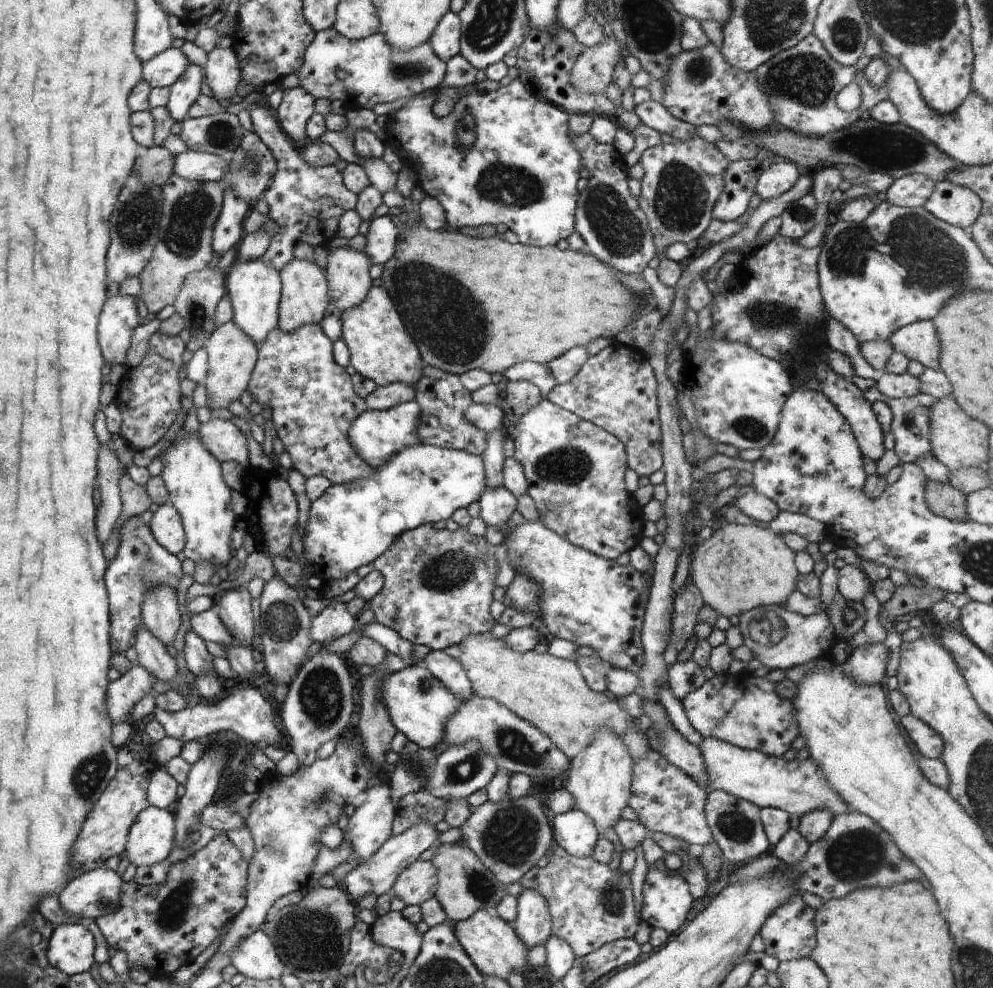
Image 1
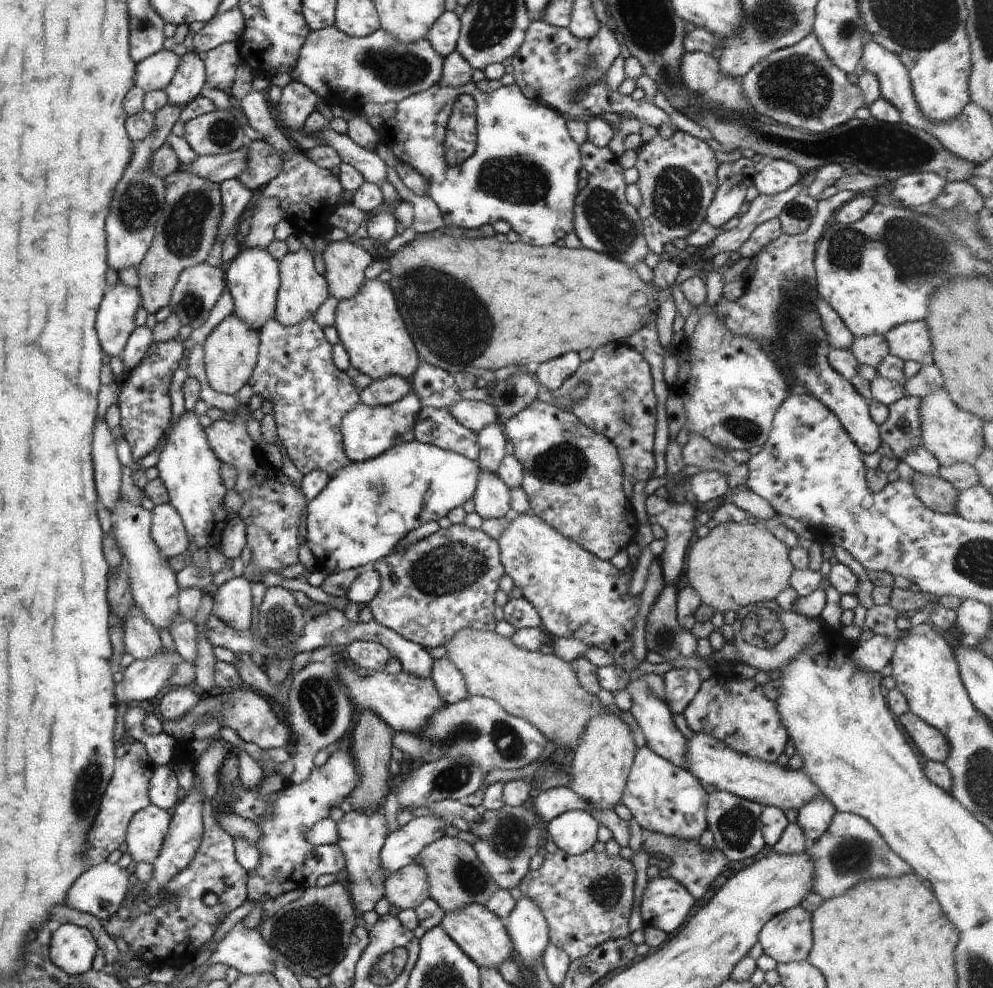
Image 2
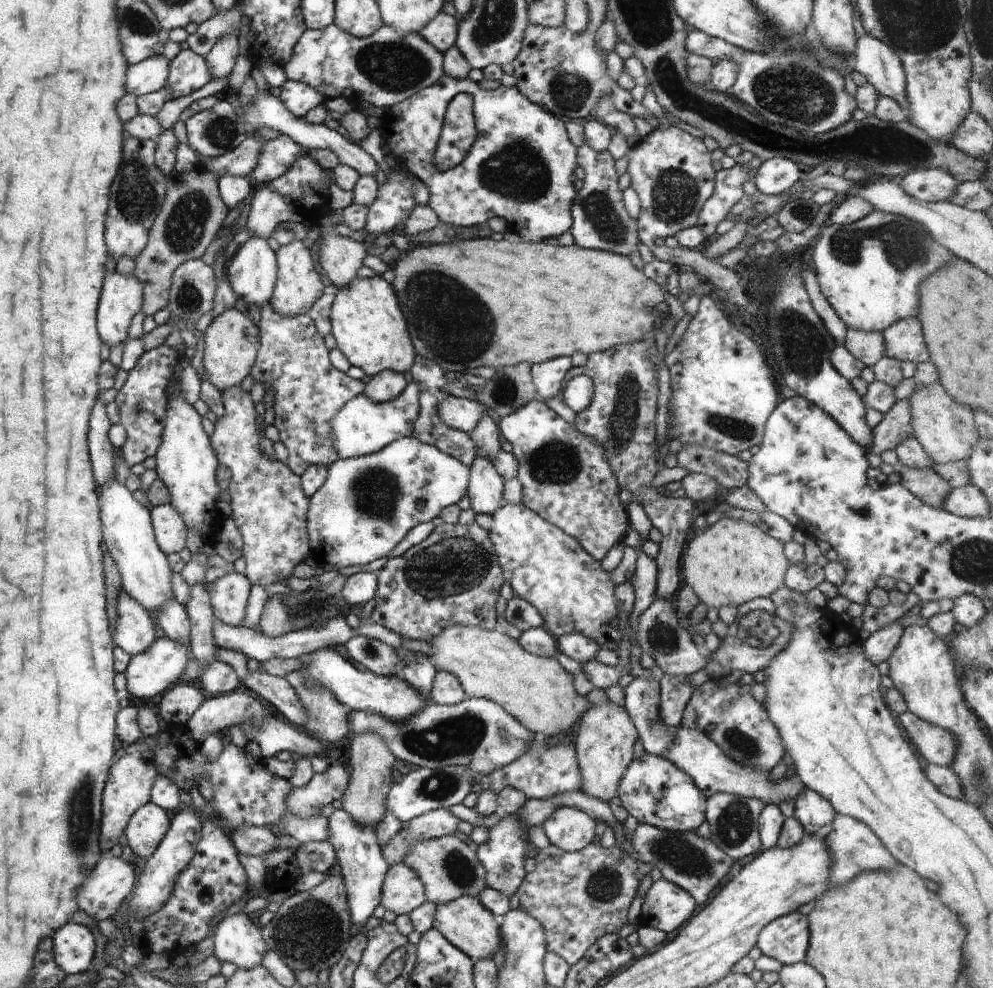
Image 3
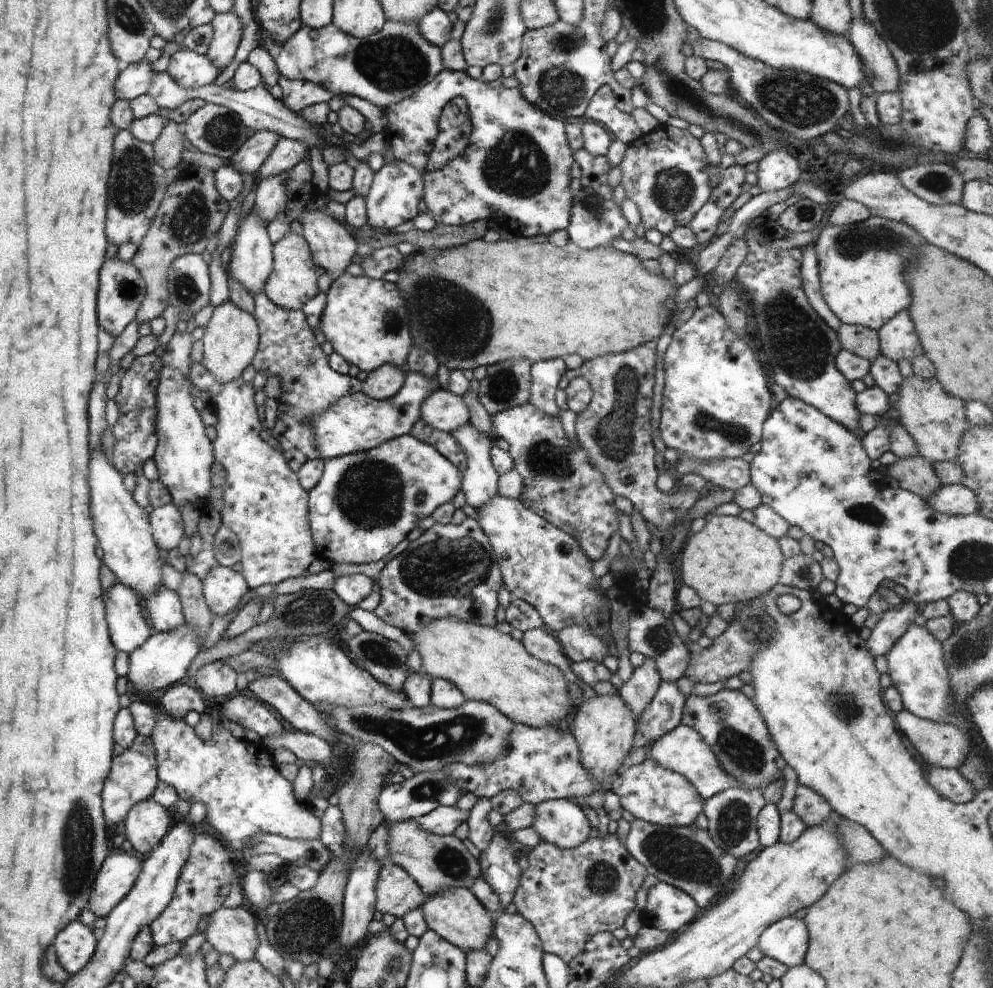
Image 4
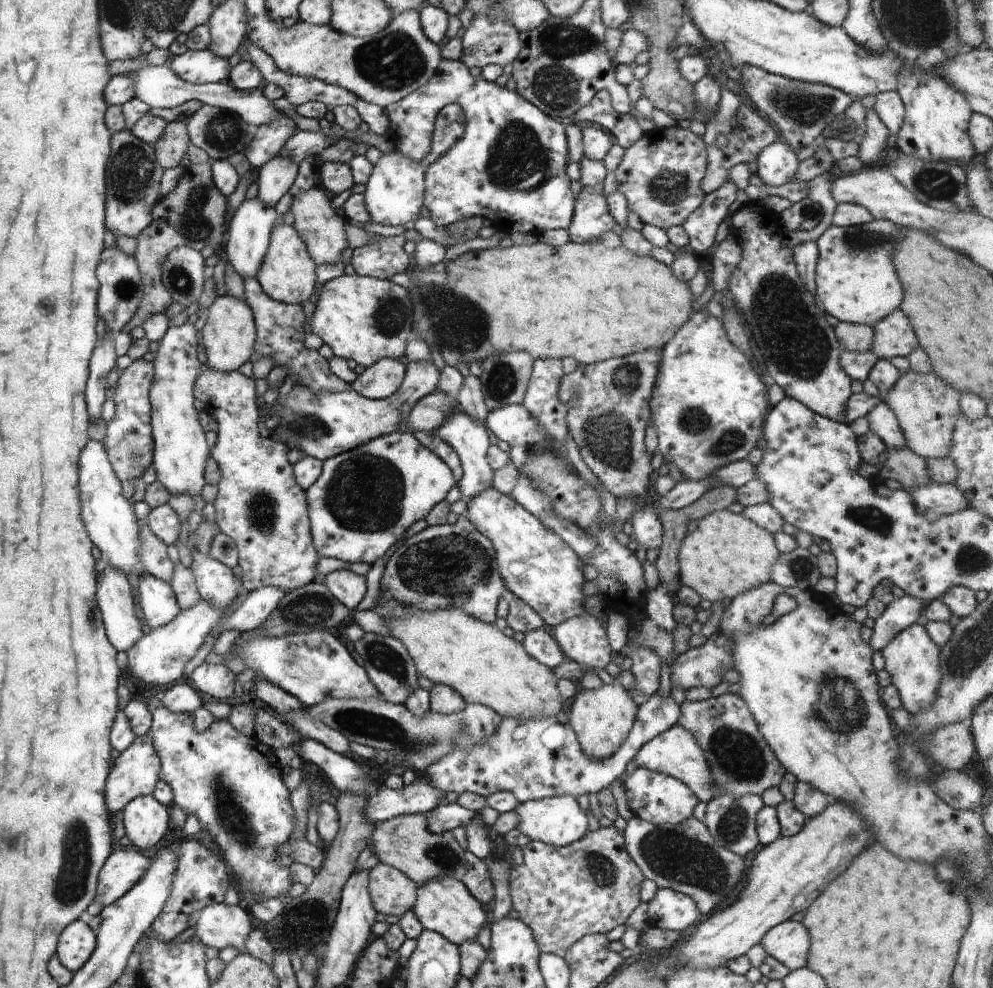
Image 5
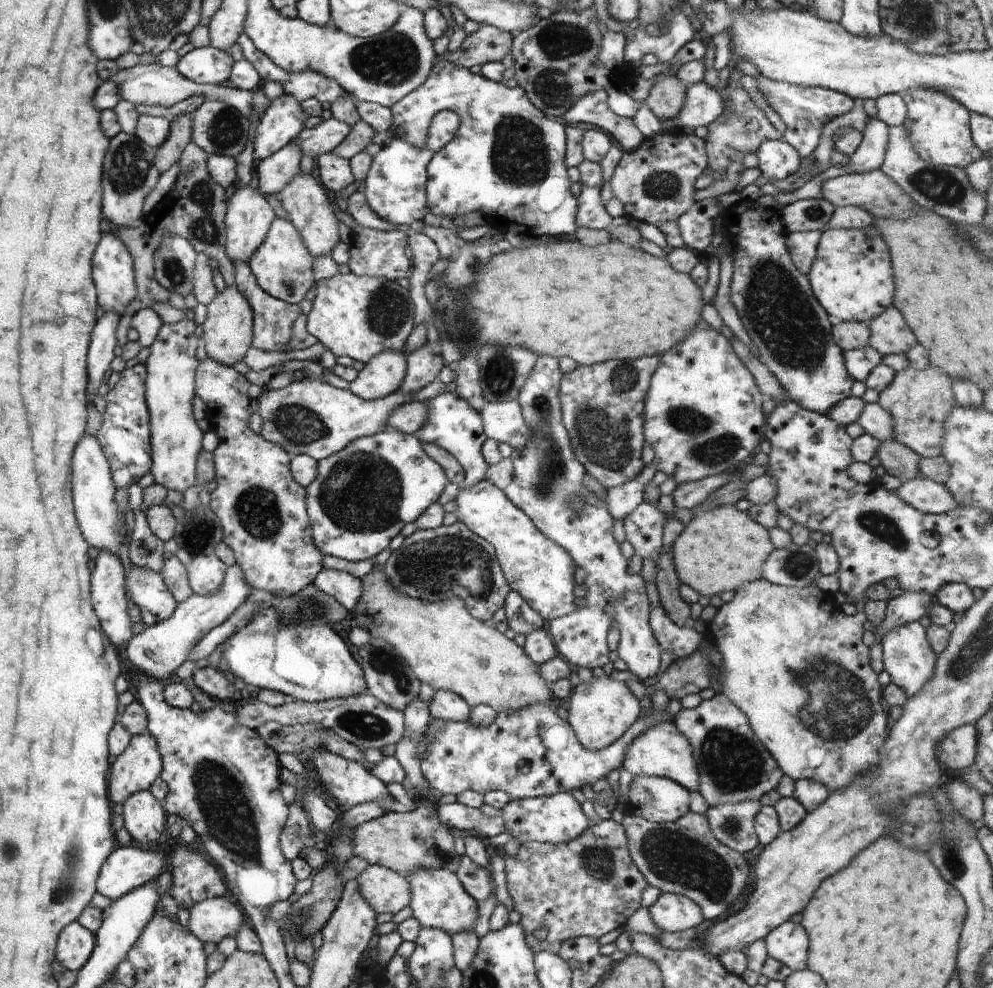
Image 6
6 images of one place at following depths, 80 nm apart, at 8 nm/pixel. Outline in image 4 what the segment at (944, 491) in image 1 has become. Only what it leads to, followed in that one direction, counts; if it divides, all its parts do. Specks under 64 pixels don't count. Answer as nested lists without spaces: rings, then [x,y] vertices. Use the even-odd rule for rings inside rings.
[[[923,457],[897,459],[886,468],[886,477],[894,477],[899,487],[917,494],[919,498],[930,498],[941,484],[932,468],[932,463]]]

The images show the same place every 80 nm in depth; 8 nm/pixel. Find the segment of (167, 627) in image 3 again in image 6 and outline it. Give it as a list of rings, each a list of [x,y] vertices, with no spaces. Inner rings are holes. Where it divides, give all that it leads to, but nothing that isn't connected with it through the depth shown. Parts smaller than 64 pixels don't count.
[[[134,567],[127,578],[129,597],[141,610],[142,620],[151,627],[174,616],[178,606],[162,574]]]

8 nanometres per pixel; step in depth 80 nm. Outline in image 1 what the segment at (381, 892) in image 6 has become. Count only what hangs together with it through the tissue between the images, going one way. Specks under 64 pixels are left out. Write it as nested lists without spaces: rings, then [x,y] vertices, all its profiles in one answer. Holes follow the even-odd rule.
[[[416,859],[398,875],[391,894],[406,905],[421,905],[435,896],[437,884],[437,870],[432,861]]]

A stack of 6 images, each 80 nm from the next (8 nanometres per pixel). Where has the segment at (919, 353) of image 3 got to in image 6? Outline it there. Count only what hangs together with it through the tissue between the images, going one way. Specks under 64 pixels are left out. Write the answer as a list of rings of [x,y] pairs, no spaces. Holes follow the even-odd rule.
[[[894,306],[872,319],[868,326],[871,330],[869,346],[882,356],[907,354],[917,344],[917,338],[902,318],[902,313]]]

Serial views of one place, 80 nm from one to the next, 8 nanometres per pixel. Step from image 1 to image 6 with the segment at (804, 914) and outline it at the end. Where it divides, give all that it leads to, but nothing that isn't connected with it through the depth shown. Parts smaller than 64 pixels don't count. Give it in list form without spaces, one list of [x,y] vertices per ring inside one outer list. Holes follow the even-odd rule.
[[[783,922],[764,939],[768,956],[779,960],[792,971],[807,968],[809,938],[801,923]]]

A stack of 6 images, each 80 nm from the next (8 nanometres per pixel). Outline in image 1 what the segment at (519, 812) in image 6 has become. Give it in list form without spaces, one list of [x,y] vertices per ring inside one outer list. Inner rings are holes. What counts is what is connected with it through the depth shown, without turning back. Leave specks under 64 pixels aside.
[[[574,808],[558,813],[552,820],[551,828],[554,840],[568,855],[575,857],[590,857],[600,833],[587,814]]]

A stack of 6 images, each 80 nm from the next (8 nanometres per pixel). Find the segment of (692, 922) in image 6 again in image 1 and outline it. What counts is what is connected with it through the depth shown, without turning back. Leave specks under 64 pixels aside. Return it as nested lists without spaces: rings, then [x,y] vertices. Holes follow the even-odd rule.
[[[652,865],[643,884],[644,900],[639,916],[654,929],[676,932],[692,908],[694,899],[680,871],[665,872]]]

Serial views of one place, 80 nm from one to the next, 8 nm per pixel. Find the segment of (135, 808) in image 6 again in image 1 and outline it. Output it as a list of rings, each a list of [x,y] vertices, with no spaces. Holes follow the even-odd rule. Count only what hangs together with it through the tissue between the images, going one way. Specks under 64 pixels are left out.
[[[149,806],[139,814],[127,846],[129,862],[152,866],[162,862],[174,848],[174,816],[168,809]]]

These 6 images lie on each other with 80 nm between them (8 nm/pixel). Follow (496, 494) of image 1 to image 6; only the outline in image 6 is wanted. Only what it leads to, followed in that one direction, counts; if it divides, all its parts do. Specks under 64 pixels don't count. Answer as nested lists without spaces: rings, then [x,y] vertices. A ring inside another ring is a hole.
[[[453,386],[449,387],[444,394],[438,395],[429,402],[429,421],[415,432],[420,442],[437,444],[440,448],[448,451],[462,465],[465,472],[464,486],[474,486],[480,481],[487,480],[489,464],[484,460],[482,445],[487,439],[483,431],[482,417],[463,398],[456,394]]]

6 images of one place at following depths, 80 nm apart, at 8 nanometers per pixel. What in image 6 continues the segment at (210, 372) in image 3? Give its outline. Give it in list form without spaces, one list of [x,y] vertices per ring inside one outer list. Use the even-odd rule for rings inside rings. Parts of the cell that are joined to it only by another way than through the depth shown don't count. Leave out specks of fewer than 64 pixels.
[[[236,286],[217,293],[207,305],[207,318],[203,324],[203,355],[229,367],[243,360],[249,346],[253,343],[253,312],[249,302]]]

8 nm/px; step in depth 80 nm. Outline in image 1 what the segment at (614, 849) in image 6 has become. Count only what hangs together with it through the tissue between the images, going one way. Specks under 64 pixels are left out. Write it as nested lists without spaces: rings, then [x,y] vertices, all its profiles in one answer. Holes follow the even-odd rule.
[[[549,854],[546,867],[534,866],[521,878],[521,885],[525,889],[534,889],[545,895],[551,914],[552,935],[562,937],[571,946],[574,954],[581,957],[590,954],[598,947],[618,939],[632,939],[642,918],[636,913],[634,897],[630,884],[630,873],[625,874],[617,870],[610,870],[608,864],[595,861],[590,857],[575,857],[567,855],[559,857]]]

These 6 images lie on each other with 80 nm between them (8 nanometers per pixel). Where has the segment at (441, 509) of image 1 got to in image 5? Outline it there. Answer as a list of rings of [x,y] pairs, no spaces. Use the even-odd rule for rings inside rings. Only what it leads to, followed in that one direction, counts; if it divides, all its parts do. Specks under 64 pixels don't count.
[[[412,432],[378,436],[360,444],[358,448],[332,456],[323,461],[320,476],[305,491],[314,548],[320,557],[372,566],[406,535],[406,530],[412,524],[423,520],[438,502],[443,502],[455,485],[459,484],[454,480],[450,468],[434,452],[426,450]]]

